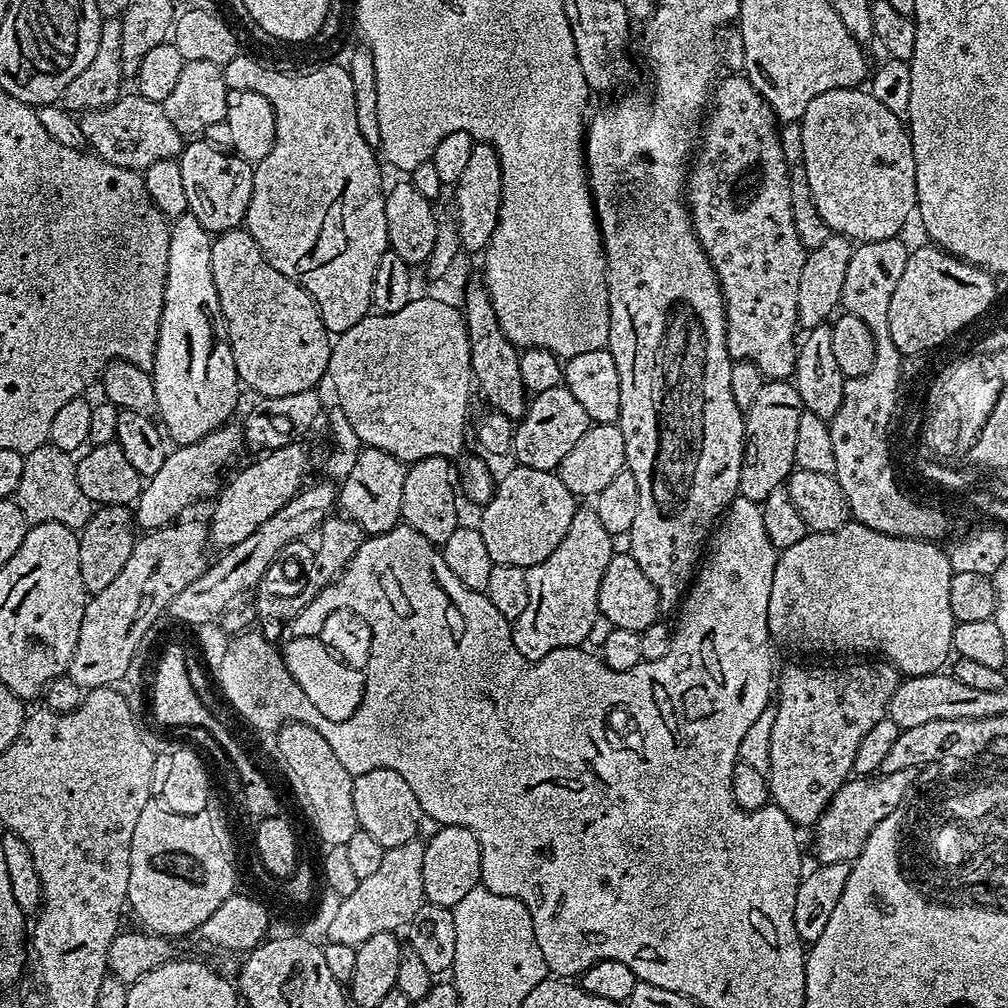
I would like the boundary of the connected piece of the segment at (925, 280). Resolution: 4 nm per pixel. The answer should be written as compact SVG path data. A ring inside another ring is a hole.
M927 246L928 248L913 247L908 254L906 270L902 270L902 279L894 289L894 295L890 298L890 334L896 337L897 344L905 351L915 351L919 348L927 348L936 341L943 340L952 329L964 324L965 320L980 312L985 304L992 299L992 283L988 276L973 268L966 268L958 263L956 256L951 256L943 248Z

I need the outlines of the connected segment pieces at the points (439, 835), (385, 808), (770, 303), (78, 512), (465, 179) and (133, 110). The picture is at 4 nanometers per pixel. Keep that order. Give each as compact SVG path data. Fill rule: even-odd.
M446 824L435 829L432 837L427 837L422 854L422 890L427 903L455 908L470 890L480 884L480 867L482 854L478 846L478 838L470 830L462 826Z
M366 770L366 774L352 777L354 790L354 814L359 831L370 834L384 848L402 846L402 842L417 839L422 821L420 803L414 798L414 790L394 770Z
M728 76L725 80L723 77L715 85L702 124L698 151L686 176L686 207L692 217L692 229L696 231L708 261L714 266L724 295L728 323L726 346L733 361L748 360L758 366L768 380L788 380L796 371L798 278L802 278L806 249L799 241L791 213L790 174L780 145L777 114L756 89L755 83L745 76ZM751 164L760 164L756 193L741 208L736 208L736 183Z
M50 443L38 446L38 450L24 456L22 478L18 478L14 499L29 525L62 522L70 529L79 530L86 526L94 511L92 500L86 498L82 486L78 486L73 453L58 450L58 446Z
M473 143L466 171L462 173L462 178L458 178L454 192L456 192L454 219L460 235L461 249L465 253L483 253L496 229L500 213L500 200L504 196L500 159L489 144Z
M138 94L121 95L119 100L108 108L98 108L79 117L80 129L86 138L88 148L114 166L129 168L143 173L154 162L175 160L184 149L185 137L174 128L174 123L166 116L163 104L150 102Z

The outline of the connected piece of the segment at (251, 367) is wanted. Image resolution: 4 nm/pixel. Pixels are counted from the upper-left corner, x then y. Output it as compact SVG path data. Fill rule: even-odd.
M243 227L221 232L213 239L210 270L214 270L214 286L218 286L241 385L253 388L260 398L280 398L315 389L319 380L325 379L333 341L307 290L286 274L278 274Z

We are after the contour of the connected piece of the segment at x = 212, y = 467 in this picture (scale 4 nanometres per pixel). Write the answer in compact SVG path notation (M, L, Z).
M236 422L223 424L218 430L193 444L173 447L168 452L166 462L162 462L158 469L158 474L147 477L146 483L141 487L140 496L134 505L135 527L140 530L165 528L167 524L183 517L187 513L184 511L191 504L196 504L199 500L211 501L222 487L224 471L244 447L244 433L241 425Z

